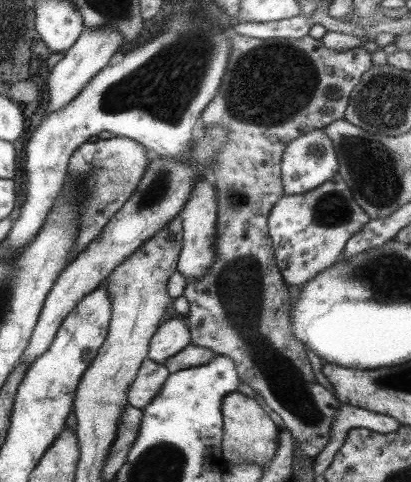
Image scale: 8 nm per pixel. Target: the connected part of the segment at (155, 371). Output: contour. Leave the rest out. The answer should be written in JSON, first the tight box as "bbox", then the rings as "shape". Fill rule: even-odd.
{"bbox":[127,358,169,410],"shape":[[[148,358],[144,359],[127,391],[129,405],[139,410],[146,407],[151,399],[158,395],[169,374],[163,364],[153,362]]]}

